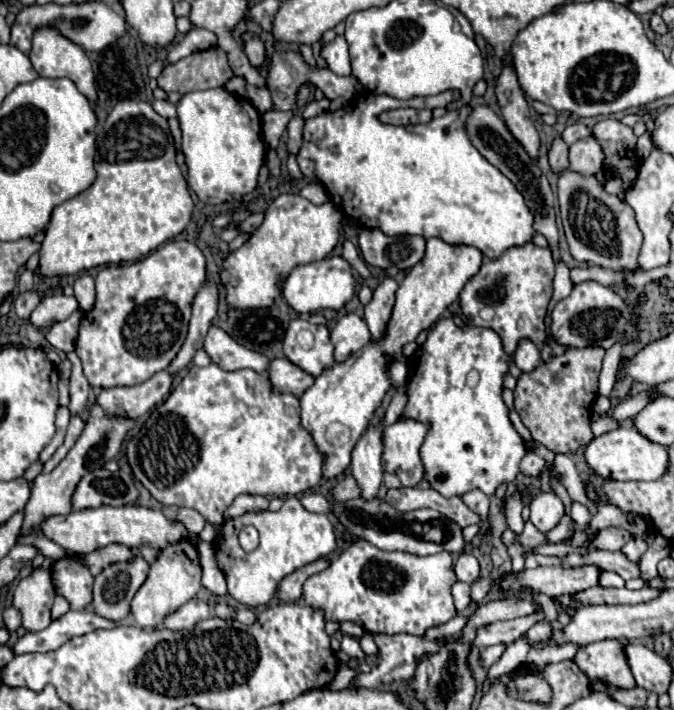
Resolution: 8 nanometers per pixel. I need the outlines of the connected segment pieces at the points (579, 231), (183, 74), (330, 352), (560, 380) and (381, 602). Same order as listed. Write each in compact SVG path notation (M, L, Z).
M564 169L558 175L558 201L560 201L560 219L564 225L566 241L570 253L576 261L592 263L612 271L632 271L638 273L638 253L642 247L642 235L636 227L636 215L624 199L604 191L594 175L576 175L572 169Z
M210 47L206 51L192 53L178 63L166 67L158 75L158 87L166 93L188 93L196 89L210 89L210 87L222 87L228 79L232 79L234 73L228 67L226 53L220 47Z
M304 319L292 321L284 337L284 355L294 365L318 377L326 367L334 365L334 347L330 343L328 327L312 325Z
M600 347L566 349L562 355L542 361L534 371L518 377L518 385L514 389L514 409L532 439L554 453L572 453L594 439L590 431L590 413L598 393L602 357L604 351Z
M360 539L332 559L326 571L312 575L304 583L302 599L314 609L324 609L326 621L352 621L372 635L424 635L430 627L456 617L450 591L456 581L454 561L446 551L428 557L404 551L388 553Z

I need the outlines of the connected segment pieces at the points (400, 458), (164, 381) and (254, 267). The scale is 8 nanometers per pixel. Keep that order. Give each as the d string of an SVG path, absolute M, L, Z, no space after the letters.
M398 419L394 425L384 427L382 467L394 473L404 487L416 487L424 481L420 459L424 435L428 435L428 423L416 423L416 419Z
M164 369L156 373L152 379L134 387L112 387L102 389L96 401L112 415L128 415L142 417L154 405L164 401L172 389L172 375Z
M280 195L266 209L264 223L252 233L250 241L232 251L220 271L226 301L238 309L270 307L282 291L282 283L296 265L320 261L332 253L340 241L340 209L328 201L314 205L300 195Z

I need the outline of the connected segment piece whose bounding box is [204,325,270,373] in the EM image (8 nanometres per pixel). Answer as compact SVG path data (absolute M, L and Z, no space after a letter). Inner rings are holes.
M214 325L210 327L210 331L204 339L204 351L224 371L252 369L256 373L266 373L268 365L270 365L270 359L266 355L238 345L226 331L222 331L220 327L214 327Z

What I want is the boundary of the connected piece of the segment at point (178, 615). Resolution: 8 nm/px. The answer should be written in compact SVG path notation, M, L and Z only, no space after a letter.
M192 599L172 615L166 615L162 621L162 627L172 631L184 631L184 629L192 629L198 621L208 617L210 617L210 607L204 601Z

